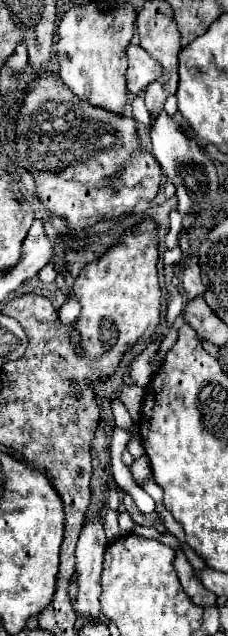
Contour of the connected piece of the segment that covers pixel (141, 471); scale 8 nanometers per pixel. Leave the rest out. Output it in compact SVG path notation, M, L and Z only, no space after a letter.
M146 454L140 456L138 460L134 460L134 464L130 466L130 472L132 472L132 478L136 480L138 486L142 486L150 478L150 462L148 462Z

